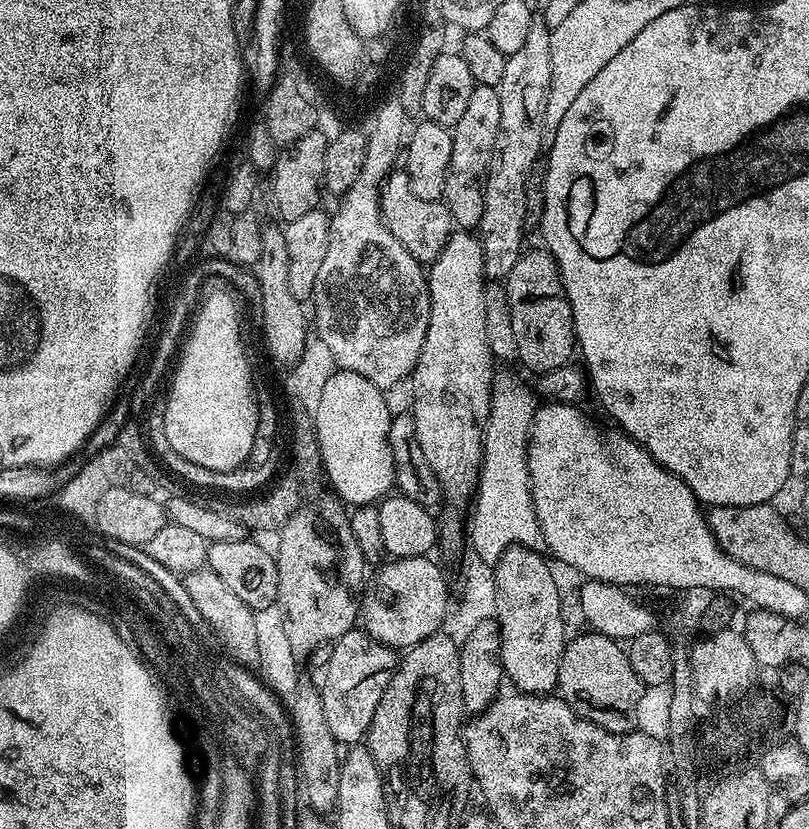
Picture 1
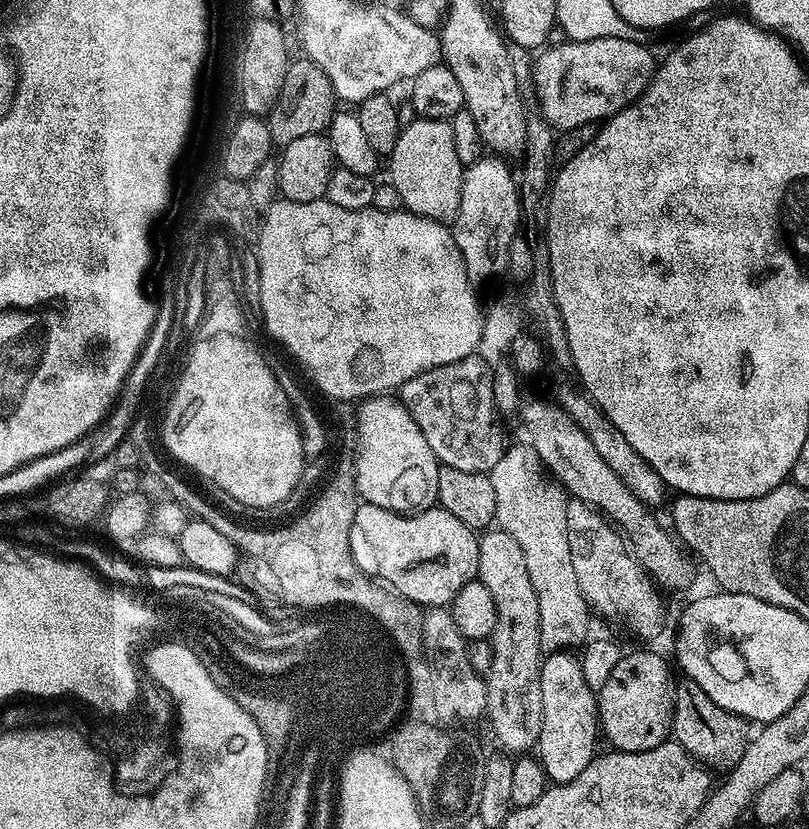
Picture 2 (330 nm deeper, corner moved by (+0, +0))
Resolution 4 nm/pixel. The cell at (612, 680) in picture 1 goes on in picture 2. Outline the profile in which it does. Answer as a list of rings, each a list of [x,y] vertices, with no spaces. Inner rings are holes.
[[[628,652],[624,654],[606,684],[600,688],[596,698],[598,728],[609,740],[611,747],[618,752],[641,752],[669,739],[672,730],[672,701],[674,699],[674,679],[668,673],[668,664],[656,652]]]

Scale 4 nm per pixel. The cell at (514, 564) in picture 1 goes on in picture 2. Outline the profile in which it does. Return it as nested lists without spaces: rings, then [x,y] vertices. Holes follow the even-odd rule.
[[[568,650],[550,652],[540,661],[544,729],[538,745],[538,759],[552,784],[565,784],[578,778],[598,752],[597,693],[587,685],[580,661],[572,655]]]

